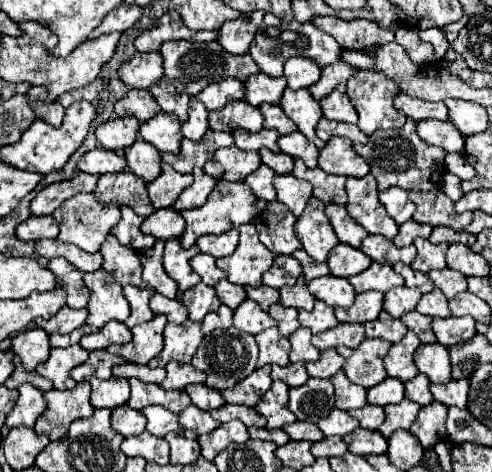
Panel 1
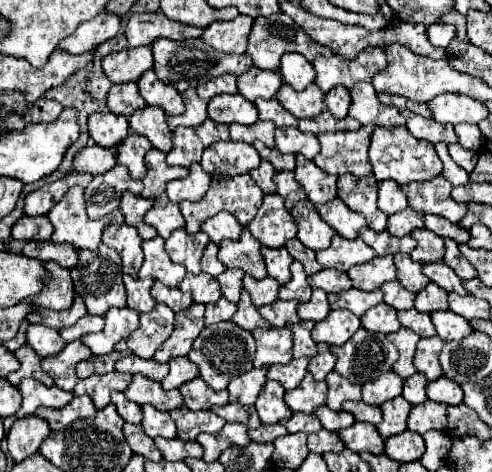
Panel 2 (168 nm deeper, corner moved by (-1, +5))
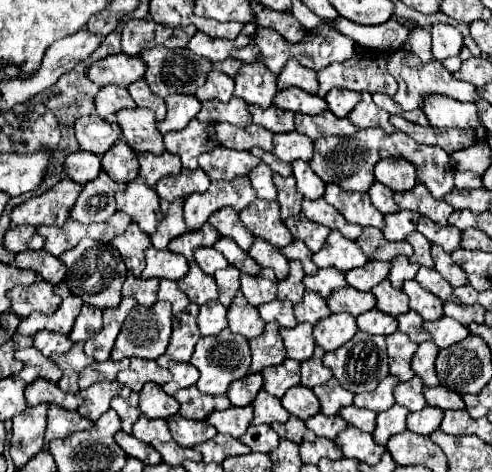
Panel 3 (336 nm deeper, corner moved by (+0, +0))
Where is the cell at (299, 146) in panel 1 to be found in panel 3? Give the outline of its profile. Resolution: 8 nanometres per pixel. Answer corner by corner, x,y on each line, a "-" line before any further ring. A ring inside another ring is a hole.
294,132
274,134
274,156
284,162
304,160
310,162
312,158
312,140

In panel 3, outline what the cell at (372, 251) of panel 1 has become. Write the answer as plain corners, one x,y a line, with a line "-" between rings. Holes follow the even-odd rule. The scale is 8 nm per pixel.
362,228
362,234
358,236
358,246
364,250
368,260
392,260
398,254
412,256
412,246
406,240
400,242
390,242
384,238
384,234
378,228

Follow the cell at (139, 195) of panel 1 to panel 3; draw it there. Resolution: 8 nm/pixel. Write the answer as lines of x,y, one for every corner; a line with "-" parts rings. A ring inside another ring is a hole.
102,172
96,180
90,180
84,186
74,208
70,210
70,216
82,224
106,222
116,212
114,194
124,188
124,184
114,182
106,172

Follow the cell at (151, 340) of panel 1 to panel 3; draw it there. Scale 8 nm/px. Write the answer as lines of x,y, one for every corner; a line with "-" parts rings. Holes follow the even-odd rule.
156,302
150,308
136,306
126,318
112,350
112,360
146,358
156,360
164,354
170,340
172,312
168,302

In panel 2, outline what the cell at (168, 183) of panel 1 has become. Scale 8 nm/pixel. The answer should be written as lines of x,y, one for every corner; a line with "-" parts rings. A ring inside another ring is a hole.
151,149
145,157
147,161
147,175
143,177
143,197
155,199
157,195
165,193
165,185
171,179
181,179
189,175
185,167
171,167
165,163
165,153
159,149

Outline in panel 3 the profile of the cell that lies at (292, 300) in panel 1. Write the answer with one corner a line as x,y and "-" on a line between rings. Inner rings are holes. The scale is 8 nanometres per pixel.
298,260
290,262
290,274
286,280
278,282
278,300
290,300
292,304
302,302
302,294
304,294
304,286
302,286
302,278
304,278
304,270
302,264

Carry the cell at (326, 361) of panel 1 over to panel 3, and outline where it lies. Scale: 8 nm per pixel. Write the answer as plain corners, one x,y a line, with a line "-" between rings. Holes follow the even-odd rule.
316,346
314,356
310,360
302,362
302,386
314,388
332,378
332,372
322,364
322,356
324,356
324,350
320,346

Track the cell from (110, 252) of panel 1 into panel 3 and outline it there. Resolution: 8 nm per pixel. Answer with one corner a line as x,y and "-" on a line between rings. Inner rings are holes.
132,222
126,228
126,232
116,236
116,238
112,238
110,244
114,248
118,248
126,268
134,276
140,276
142,274
142,266
144,266
144,250
150,246
150,238
146,234
142,234
142,230

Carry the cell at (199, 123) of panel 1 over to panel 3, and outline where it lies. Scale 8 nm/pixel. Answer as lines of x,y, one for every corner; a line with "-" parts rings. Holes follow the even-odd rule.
172,94
166,98
166,106
168,106
168,114
162,122
158,122
158,130
162,134
168,134
172,130
182,130
200,112
200,102
196,96

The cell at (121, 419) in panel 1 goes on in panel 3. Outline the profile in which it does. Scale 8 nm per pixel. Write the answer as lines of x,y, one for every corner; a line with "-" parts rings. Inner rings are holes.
132,392
130,398
126,398
126,400
120,398
120,396
116,396
110,406
118,412
118,416
120,416
120,420
122,420
122,430
130,434
130,432
132,432
132,424
134,424
134,422
138,420
138,416
140,416
140,410
138,410
138,394

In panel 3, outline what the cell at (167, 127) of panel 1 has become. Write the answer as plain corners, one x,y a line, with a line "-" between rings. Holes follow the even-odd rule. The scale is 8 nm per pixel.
144,108
120,110
116,114
116,122
122,130
122,138
136,152
152,152
156,156
164,152
162,134
156,128
156,120
150,110
144,110

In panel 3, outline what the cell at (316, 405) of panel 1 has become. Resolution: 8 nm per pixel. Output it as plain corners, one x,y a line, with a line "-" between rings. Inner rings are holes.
294,386
282,396
282,406
296,418
308,420
320,412
320,400
306,386

